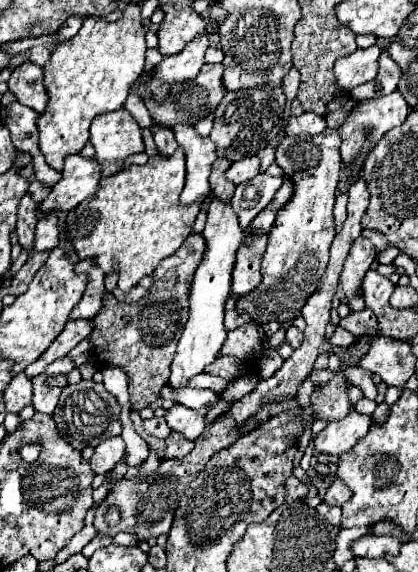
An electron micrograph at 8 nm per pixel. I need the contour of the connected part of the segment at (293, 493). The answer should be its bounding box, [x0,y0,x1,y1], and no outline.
[286,475,308,501]

